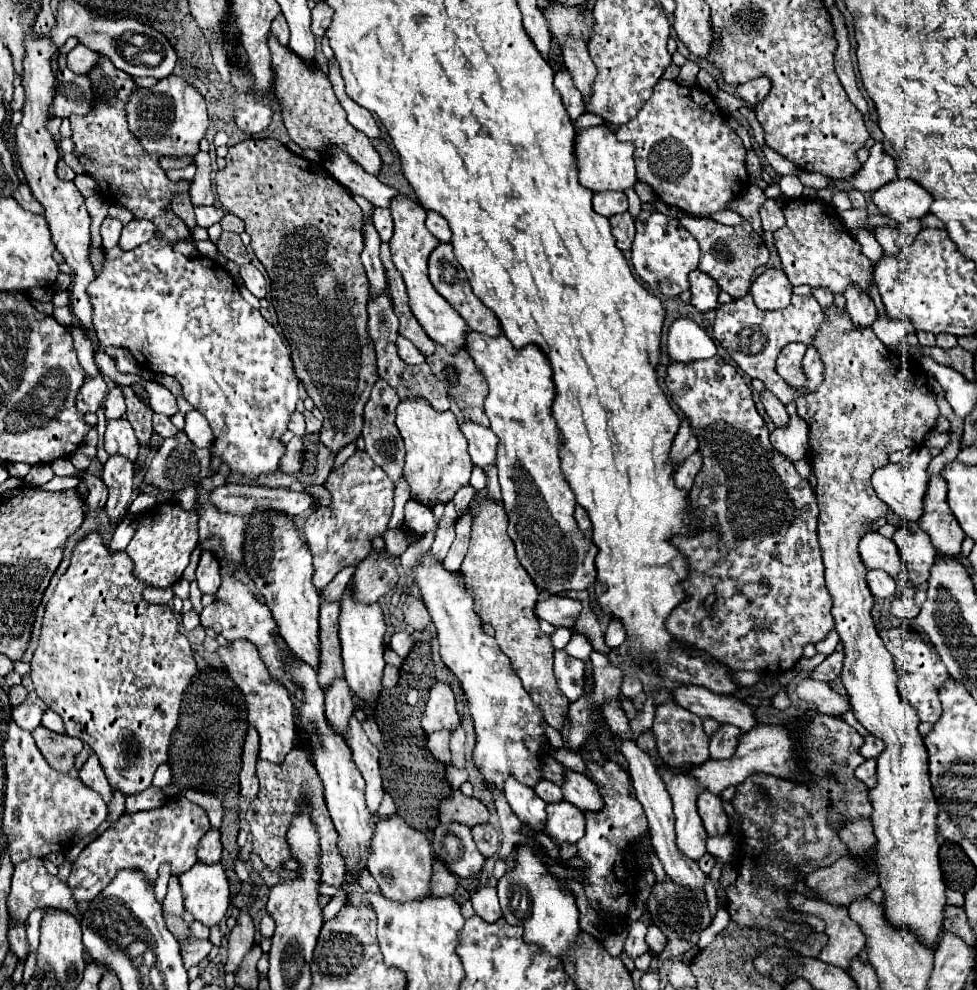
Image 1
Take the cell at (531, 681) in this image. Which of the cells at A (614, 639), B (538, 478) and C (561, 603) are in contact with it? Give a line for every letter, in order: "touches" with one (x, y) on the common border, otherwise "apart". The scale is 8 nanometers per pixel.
A: apart
B: touches (515, 549)
C: touches (534, 610)

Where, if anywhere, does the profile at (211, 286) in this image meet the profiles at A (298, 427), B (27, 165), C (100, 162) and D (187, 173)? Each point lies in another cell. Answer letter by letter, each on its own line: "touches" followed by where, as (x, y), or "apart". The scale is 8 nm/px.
A: touches (290, 419)
B: touches (92, 306)
C: touches (163, 239)
D: apart

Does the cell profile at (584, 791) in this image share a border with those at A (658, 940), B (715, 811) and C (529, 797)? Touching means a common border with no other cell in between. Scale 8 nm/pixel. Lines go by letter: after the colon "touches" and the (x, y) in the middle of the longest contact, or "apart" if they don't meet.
A: apart
B: apart
C: apart

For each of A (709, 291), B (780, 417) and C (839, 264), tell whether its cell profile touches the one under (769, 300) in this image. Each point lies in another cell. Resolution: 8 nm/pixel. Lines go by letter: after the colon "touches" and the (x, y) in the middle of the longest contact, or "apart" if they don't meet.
A: apart
B: apart
C: touches (787, 277)

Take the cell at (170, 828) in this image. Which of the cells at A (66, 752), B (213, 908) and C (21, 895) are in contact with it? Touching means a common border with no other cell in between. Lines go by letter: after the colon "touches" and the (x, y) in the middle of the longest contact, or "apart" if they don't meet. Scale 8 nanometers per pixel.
A: apart
B: touches (188, 869)
C: touches (71, 893)

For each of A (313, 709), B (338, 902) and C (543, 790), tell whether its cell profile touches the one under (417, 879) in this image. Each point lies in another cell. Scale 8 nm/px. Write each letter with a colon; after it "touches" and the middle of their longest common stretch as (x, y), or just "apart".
A: touches (369, 841)
B: apart
C: apart

